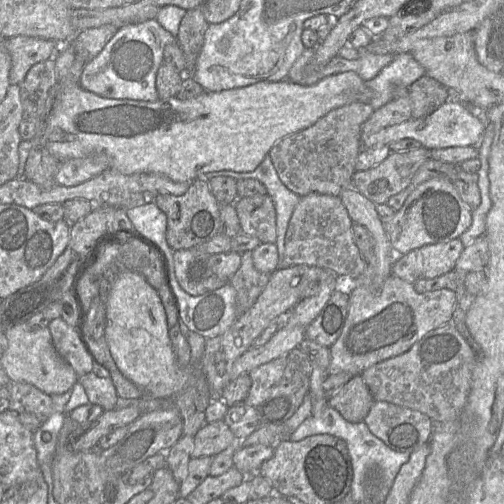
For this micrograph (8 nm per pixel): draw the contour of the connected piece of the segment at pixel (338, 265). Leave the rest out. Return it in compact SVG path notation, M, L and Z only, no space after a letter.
M310 193L301 196L289 220L281 268L308 265L325 268L346 281L357 279L367 262L354 243L353 222L339 196Z

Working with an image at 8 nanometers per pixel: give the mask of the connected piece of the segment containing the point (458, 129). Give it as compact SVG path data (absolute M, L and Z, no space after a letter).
M447 100L431 114L409 119L400 124L392 125L371 135L362 131L362 149L377 148L405 138L417 140L421 146L432 150L456 146L470 146L480 143L486 128L486 121L478 111L472 111L464 102Z

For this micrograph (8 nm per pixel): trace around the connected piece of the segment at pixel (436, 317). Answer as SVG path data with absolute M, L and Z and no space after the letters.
M390 275L385 280L380 291L370 291L363 285L351 285L349 286L348 295L349 305L345 325L340 336L329 347L329 375L340 372L360 375L364 370L376 363L405 353L428 332L449 323L456 304L456 291L439 289L418 293L413 284L394 275Z

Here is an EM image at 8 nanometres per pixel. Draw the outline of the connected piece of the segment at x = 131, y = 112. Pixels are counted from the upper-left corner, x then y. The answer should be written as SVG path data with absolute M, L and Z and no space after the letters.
M70 42L60 44L55 56L57 98L44 124L44 144L48 151L60 161L105 154L109 159L109 169L121 174L162 174L174 182L204 179L205 174L221 170L254 171L280 139L312 126L333 109L353 102L369 104L373 97L366 81L356 72L348 71L327 76L310 86L290 80L258 82L243 88L205 92L186 101L177 97L154 102L109 99L85 90L71 76L75 57L76 52Z

